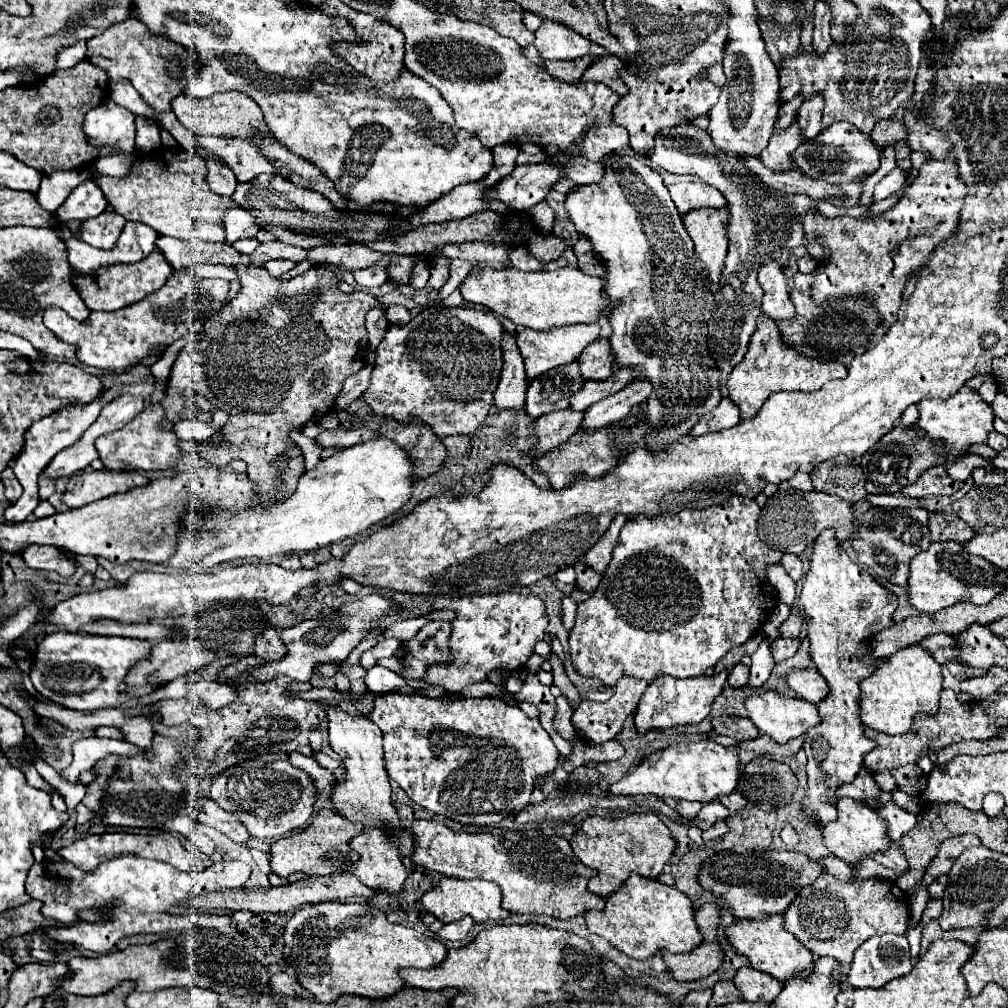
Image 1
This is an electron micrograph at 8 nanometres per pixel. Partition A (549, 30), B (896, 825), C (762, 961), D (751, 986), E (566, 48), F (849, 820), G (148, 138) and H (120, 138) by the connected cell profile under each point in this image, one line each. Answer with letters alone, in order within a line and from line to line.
A E
B
C
D
F
G
H

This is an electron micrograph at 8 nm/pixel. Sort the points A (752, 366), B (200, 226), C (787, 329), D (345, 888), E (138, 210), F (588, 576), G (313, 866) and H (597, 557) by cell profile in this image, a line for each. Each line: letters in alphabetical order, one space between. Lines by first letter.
A
B E
C
D
F
G
H

